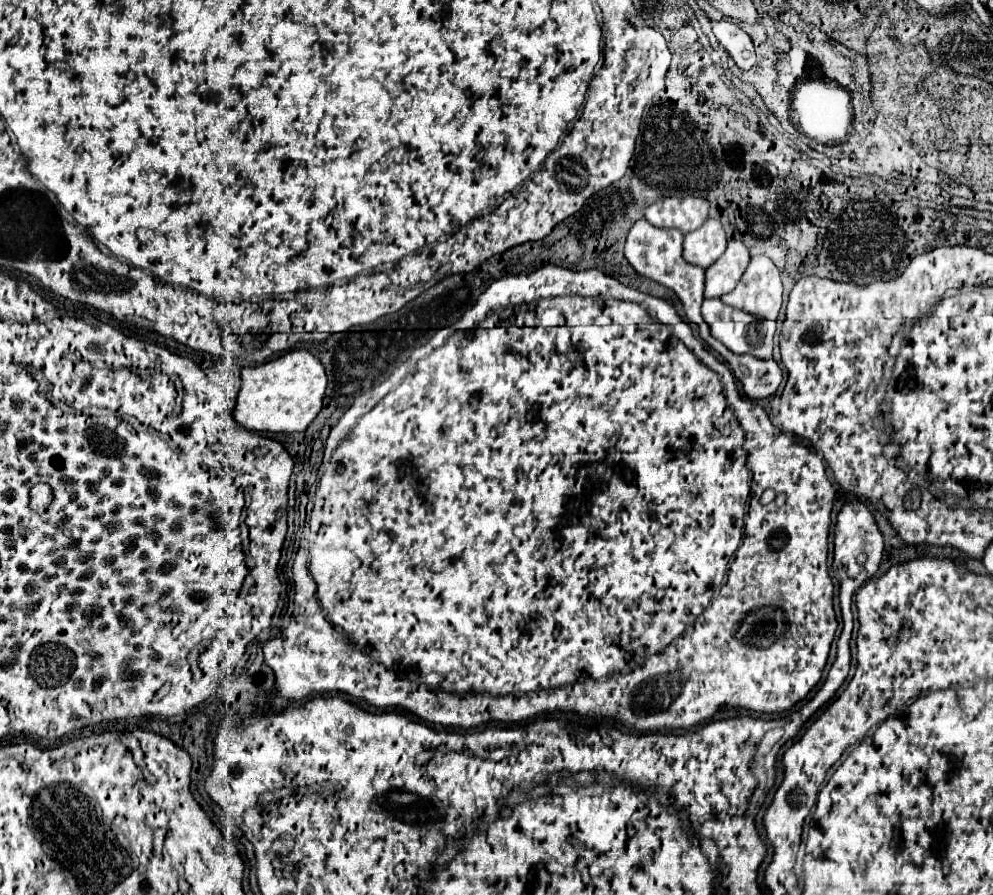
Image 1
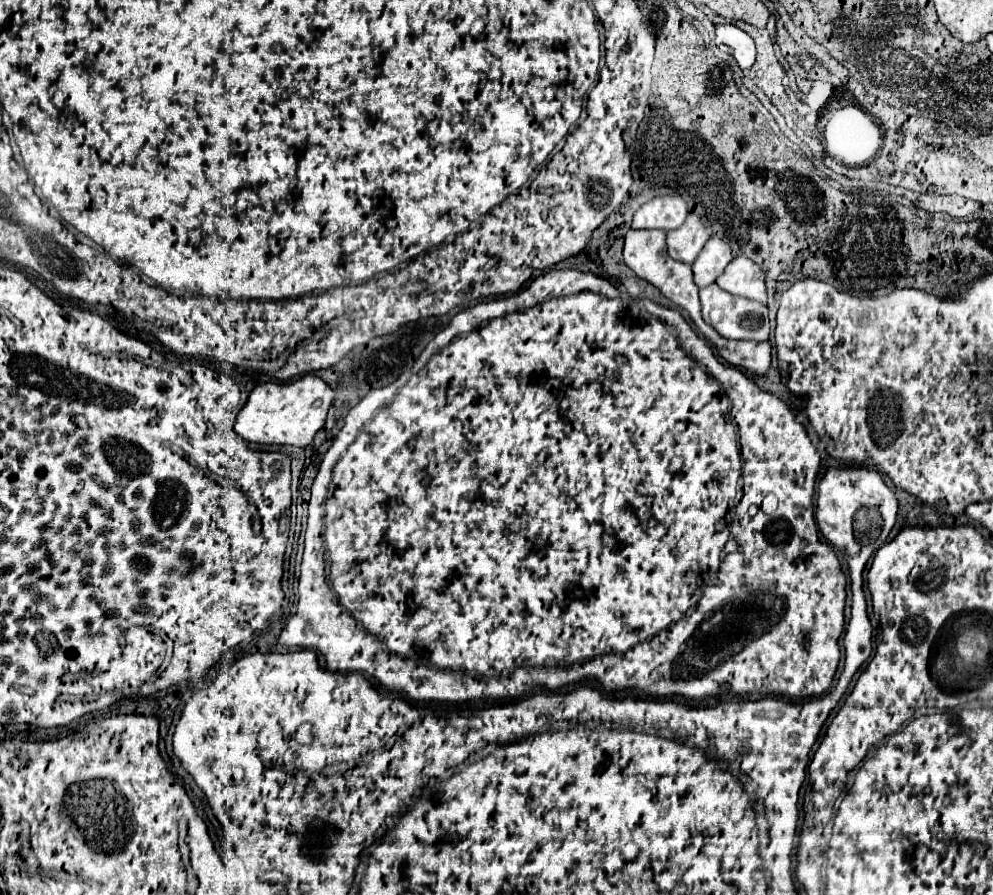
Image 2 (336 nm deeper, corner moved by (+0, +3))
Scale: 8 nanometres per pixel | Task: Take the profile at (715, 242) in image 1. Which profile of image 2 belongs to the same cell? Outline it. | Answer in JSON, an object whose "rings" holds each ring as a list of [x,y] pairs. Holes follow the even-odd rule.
{"rings":[[[689,213],[687,221],[667,233],[667,253],[671,259],[693,263],[707,239],[711,237],[711,227],[705,225],[695,213]]]}

